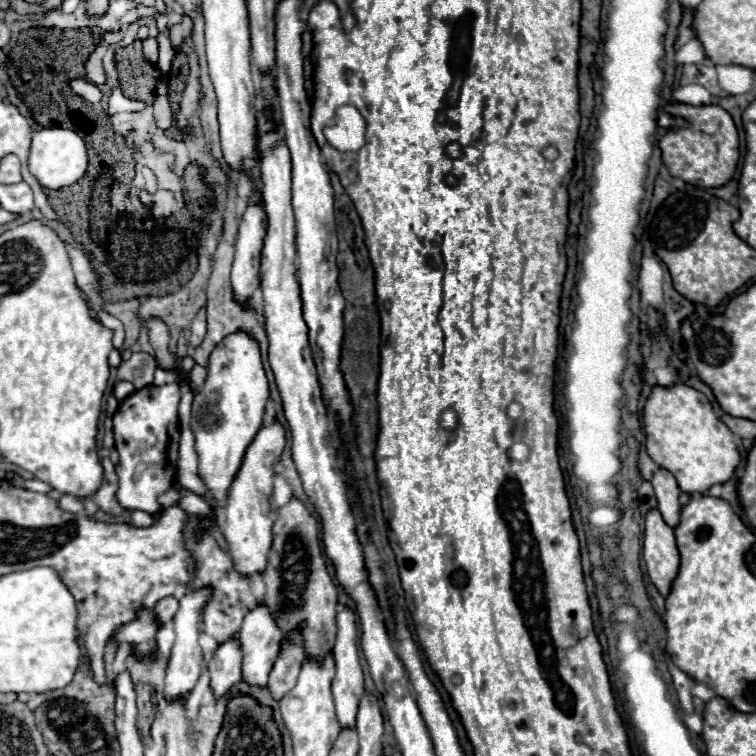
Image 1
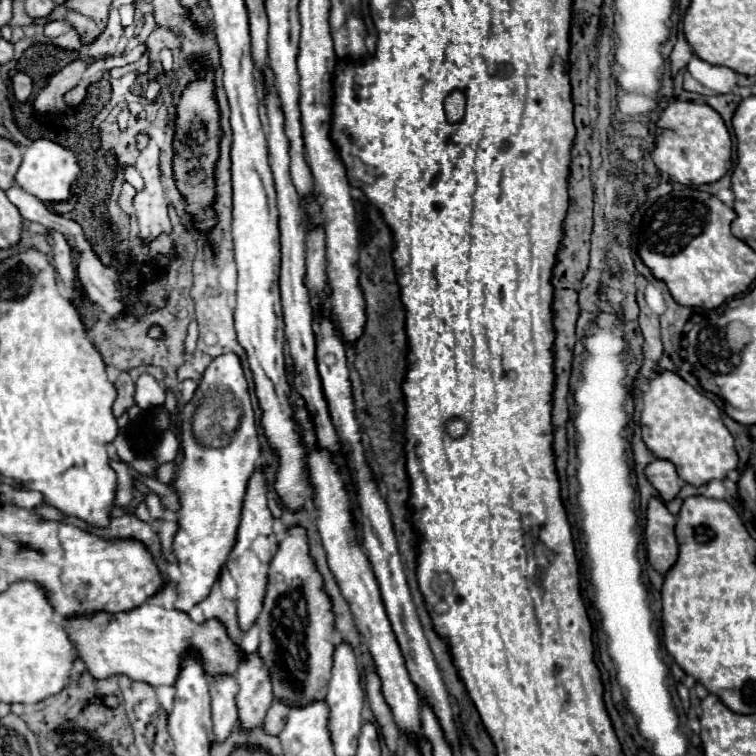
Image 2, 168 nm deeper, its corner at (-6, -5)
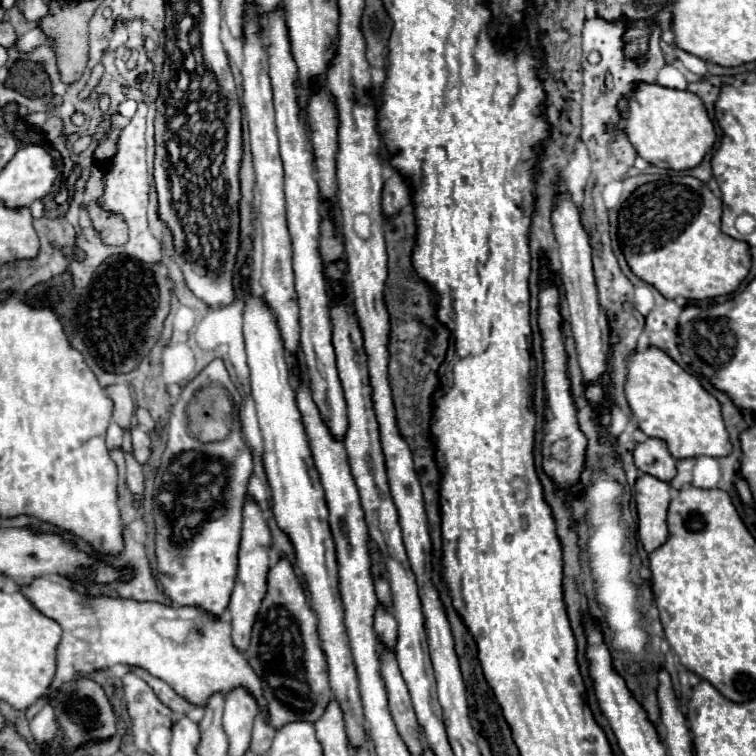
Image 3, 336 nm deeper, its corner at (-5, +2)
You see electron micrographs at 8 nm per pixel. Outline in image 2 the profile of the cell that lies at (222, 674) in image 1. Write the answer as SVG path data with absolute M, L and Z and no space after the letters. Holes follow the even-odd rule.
M231 675L213 677L209 683L211 693L211 717L213 717L213 741L223 743L235 723L237 723L237 707L235 707L235 693L237 683Z

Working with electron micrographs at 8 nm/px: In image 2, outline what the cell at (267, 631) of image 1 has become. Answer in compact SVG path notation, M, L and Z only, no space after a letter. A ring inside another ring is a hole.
M253 653L243 657L243 663L233 677L239 685L239 691L235 695L239 725L241 729L251 731L263 723L265 713L275 699L271 691L269 671L261 657Z

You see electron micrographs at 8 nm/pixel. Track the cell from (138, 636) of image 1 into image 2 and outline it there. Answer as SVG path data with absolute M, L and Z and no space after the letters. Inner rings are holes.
M168 584L152 601L127 611L127 613L89 613L87 617L65 619L65 629L71 643L77 649L85 669L95 679L107 679L111 675L127 675L135 681L149 683L151 687L175 685L181 669L181 661L189 651L195 651L209 677L233 675L241 665L243 649L227 637L227 629L219 619L205 619L203 623L191 621L191 617L174 608L179 589Z

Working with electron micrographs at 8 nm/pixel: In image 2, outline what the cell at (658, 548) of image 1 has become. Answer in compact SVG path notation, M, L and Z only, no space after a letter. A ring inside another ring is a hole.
M657 497L649 499L645 543L647 559L655 571L665 575L677 561L677 539L675 539L675 515L669 513L665 503Z

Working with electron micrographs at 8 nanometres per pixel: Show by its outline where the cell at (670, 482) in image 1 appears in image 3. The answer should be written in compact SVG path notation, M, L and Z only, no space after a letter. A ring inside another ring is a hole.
M648 438L646 442L634 448L634 462L642 472L662 482L670 482L678 472L676 460L670 456L666 442L656 438Z

